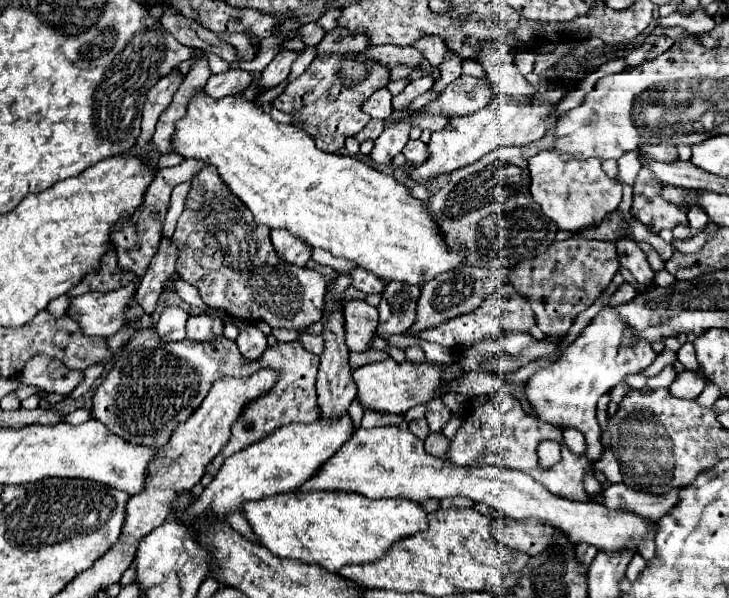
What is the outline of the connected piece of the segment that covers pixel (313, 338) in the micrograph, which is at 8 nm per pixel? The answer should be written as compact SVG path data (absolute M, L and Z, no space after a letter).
M304 333L304 335L300 335L300 341L302 341L302 345L308 351L312 351L316 355L320 355L324 351L324 337L322 335L308 335L308 333Z

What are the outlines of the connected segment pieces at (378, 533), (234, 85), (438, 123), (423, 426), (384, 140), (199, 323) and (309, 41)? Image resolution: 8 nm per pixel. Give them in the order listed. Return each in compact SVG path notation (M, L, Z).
M346 491L280 493L244 503L242 513L256 531L258 541L274 555L316 563L330 573L352 563L374 563L400 539L428 529L428 513L412 499L368 499Z
M224 71L218 75L212 75L204 87L204 93L212 99L222 99L228 95L236 95L244 91L250 85L250 73L248 71Z
M424 115L416 121L416 125L420 129L430 129L430 131L442 131L448 125L446 117L438 117L438 115Z
M418 419L418 421L410 421L408 429L412 431L412 435L416 435L418 439L426 439L428 437L428 423L426 419Z
M406 117L404 121L386 127L384 133L376 139L376 145L370 155L378 165L390 165L390 159L404 149L404 145L410 139L410 129L414 127L412 119L414 117Z
M206 313L188 319L188 339L192 341L208 341L220 337L224 331L224 323Z
M306 23L304 27L300 27L300 39L304 41L306 47L318 45L324 35L326 35L326 33L324 33L316 23Z

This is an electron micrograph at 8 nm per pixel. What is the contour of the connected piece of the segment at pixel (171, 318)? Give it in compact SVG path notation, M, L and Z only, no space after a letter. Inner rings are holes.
M166 307L156 323L156 333L164 341L182 341L186 339L186 319L188 313L180 307Z

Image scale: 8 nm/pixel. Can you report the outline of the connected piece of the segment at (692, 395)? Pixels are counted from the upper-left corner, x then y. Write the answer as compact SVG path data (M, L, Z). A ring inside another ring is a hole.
M684 371L680 375L676 375L674 383L668 387L672 395L680 397L680 399L698 399L698 395L704 389L704 377Z

